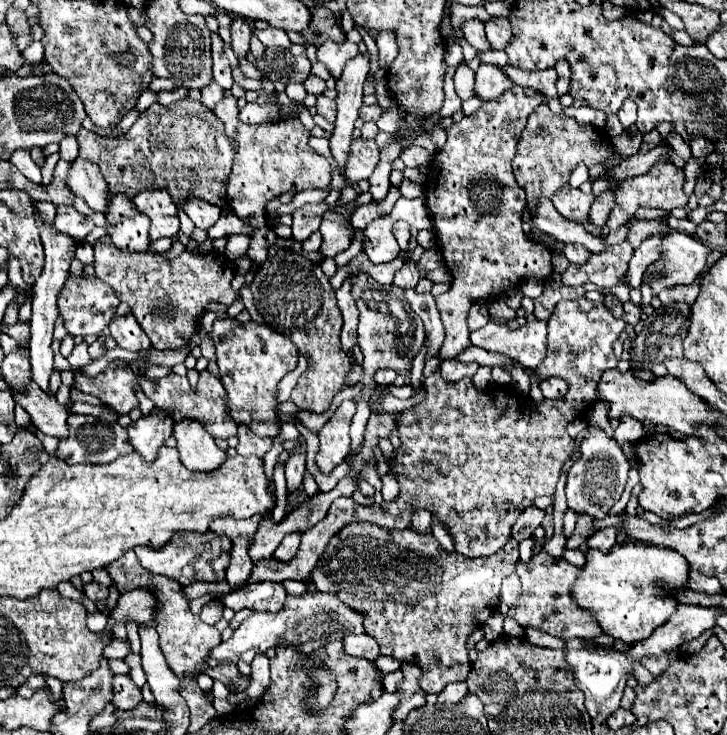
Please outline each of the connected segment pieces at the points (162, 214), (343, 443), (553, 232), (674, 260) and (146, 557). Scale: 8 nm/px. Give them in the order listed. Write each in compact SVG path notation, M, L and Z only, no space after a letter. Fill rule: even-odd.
M150 190L150 192L140 192L134 198L136 208L150 218L150 238L172 238L178 228L178 208L172 202L170 194L166 190Z
M352 400L344 402L338 408L338 412L318 432L320 450L316 454L316 466L322 474L330 474L348 456L348 452L350 452L348 426L350 426L354 412L356 412L356 404Z
M538 200L538 212L534 212L534 216L532 216L532 224L538 230L546 232L548 236L554 236L560 242L582 244L592 254L598 254L604 248L608 248L604 238L596 238L596 236L588 234L588 232L584 232L582 226L578 226L572 220L566 220L564 216L560 216L556 212L556 208L552 206L552 200Z
M672 232L662 238L662 256L650 264L644 282L658 294L678 284L692 284L706 266L710 248L696 238Z
M180 532L170 540L170 544L162 548L134 548L140 564L152 572L162 574L172 580L178 580L180 584L192 584L192 582L218 582L224 580L226 566L230 562L230 540L226 536L216 536L212 532Z

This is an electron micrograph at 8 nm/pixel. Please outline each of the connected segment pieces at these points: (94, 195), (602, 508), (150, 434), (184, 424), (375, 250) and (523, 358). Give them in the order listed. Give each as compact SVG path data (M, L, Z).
M76 158L74 162L70 162L66 184L92 210L106 212L110 198L108 198L106 180L104 180L98 164L88 162L88 160L82 160L82 158Z
M594 430L586 434L580 442L580 446L602 446L604 454L596 454L592 458L582 456L576 460L568 472L568 482L566 482L566 496L568 496L568 508L574 510L576 514L588 514L592 518L606 518L608 510L620 500L626 478L628 478L628 458L618 446L614 436L608 436L604 430Z
M154 408L150 416L144 416L126 428L132 448L142 454L146 462L152 462L158 456L158 448L172 436L172 424L174 420L168 412Z
M180 420L174 424L174 438L178 442L180 460L186 468L196 472L218 470L226 462L226 452L220 450L214 438L198 424L198 420Z
M386 214L374 222L368 224L366 230L362 230L362 244L364 252L370 258L370 262L380 264L380 262L392 262L396 256L400 256L398 242L392 234L396 214Z
M488 322L484 328L472 332L472 344L506 354L526 368L536 368L546 356L546 322L530 322L518 330Z

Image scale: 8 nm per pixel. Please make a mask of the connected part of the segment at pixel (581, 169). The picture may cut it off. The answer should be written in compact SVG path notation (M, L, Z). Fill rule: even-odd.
M578 164L574 170L572 170L572 174L570 174L570 186L574 186L574 188L578 188L580 184L584 184L588 180L588 166L586 164Z

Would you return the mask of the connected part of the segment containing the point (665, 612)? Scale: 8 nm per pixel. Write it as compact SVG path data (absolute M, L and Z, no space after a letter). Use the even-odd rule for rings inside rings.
M624 542L614 544L606 554L588 550L586 564L580 568L570 594L582 610L596 614L604 634L630 646L638 640L646 640L654 628L662 626L676 612L676 600L656 588L654 582L658 580L668 582L672 588L682 588L688 580L688 562L670 548Z

